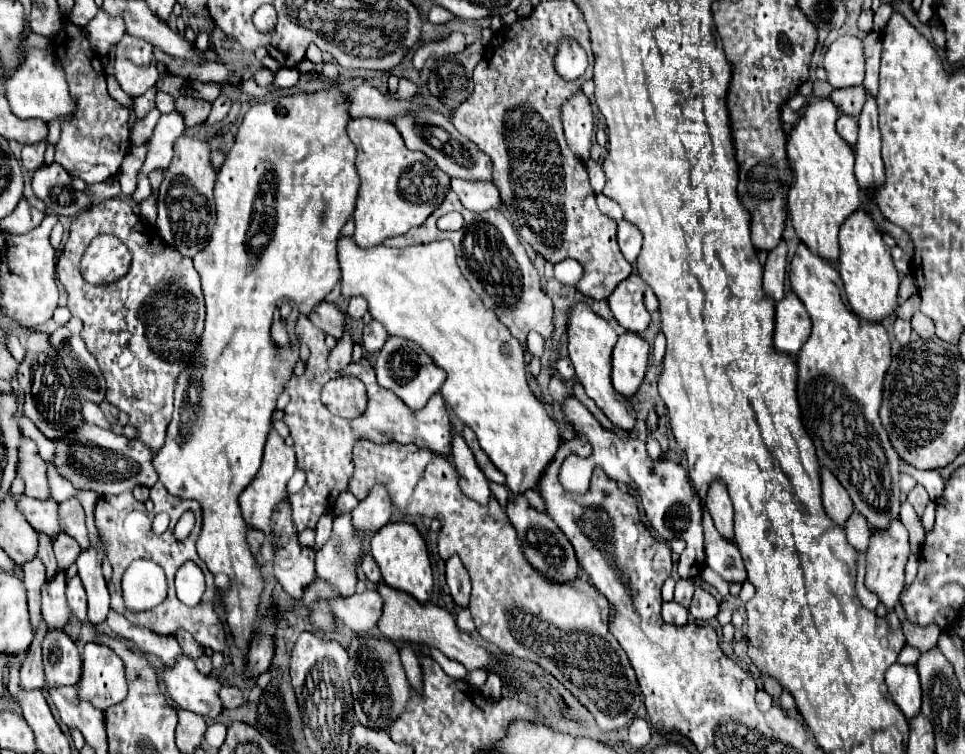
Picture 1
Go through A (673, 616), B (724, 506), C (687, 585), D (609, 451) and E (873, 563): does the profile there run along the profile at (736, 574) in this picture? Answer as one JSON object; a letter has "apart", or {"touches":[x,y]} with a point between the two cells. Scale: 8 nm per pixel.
{"A":"apart","B":{"touches":[715,527]},"C":"apart","D":{"touches":[703,537]},"E":"apart"}

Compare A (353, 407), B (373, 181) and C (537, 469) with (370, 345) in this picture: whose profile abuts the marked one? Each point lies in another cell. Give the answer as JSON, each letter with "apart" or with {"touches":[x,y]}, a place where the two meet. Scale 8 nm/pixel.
{"A":"apart","B":"apart","C":{"touches":[382,324]}}

